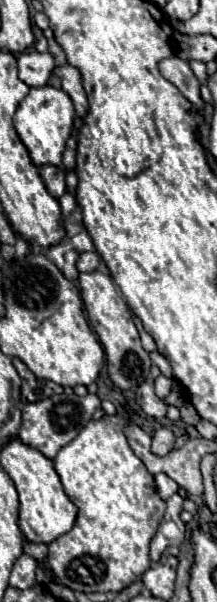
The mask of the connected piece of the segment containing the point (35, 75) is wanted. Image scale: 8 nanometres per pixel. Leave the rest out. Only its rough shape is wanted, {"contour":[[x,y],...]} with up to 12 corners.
{"contour":[[48,52],[18,56],[18,78],[46,86],[54,66]]}

